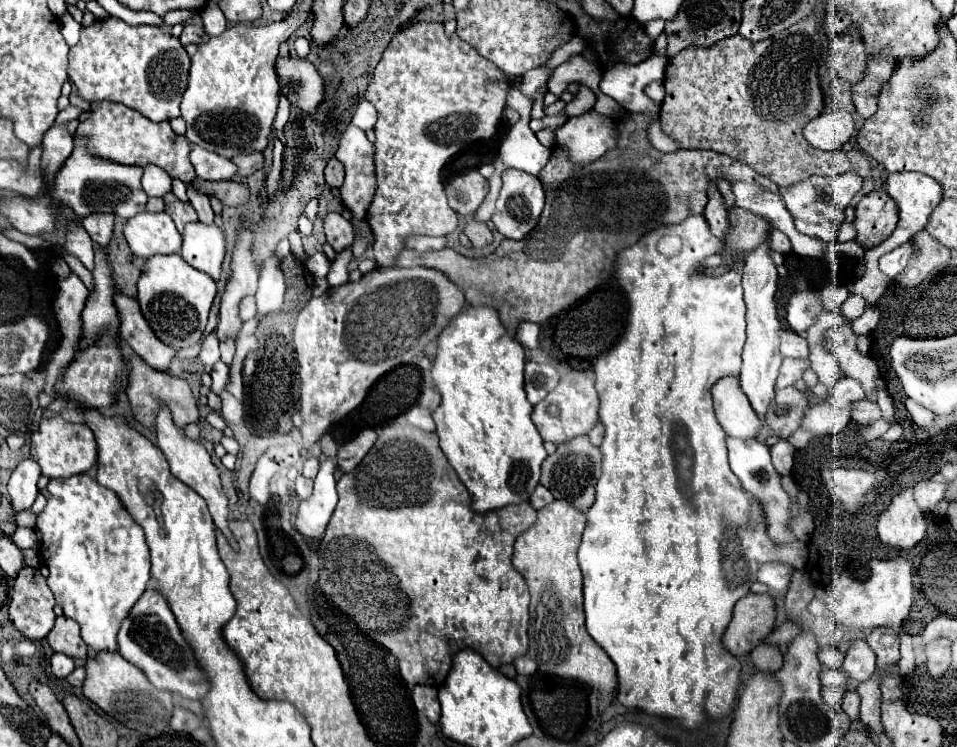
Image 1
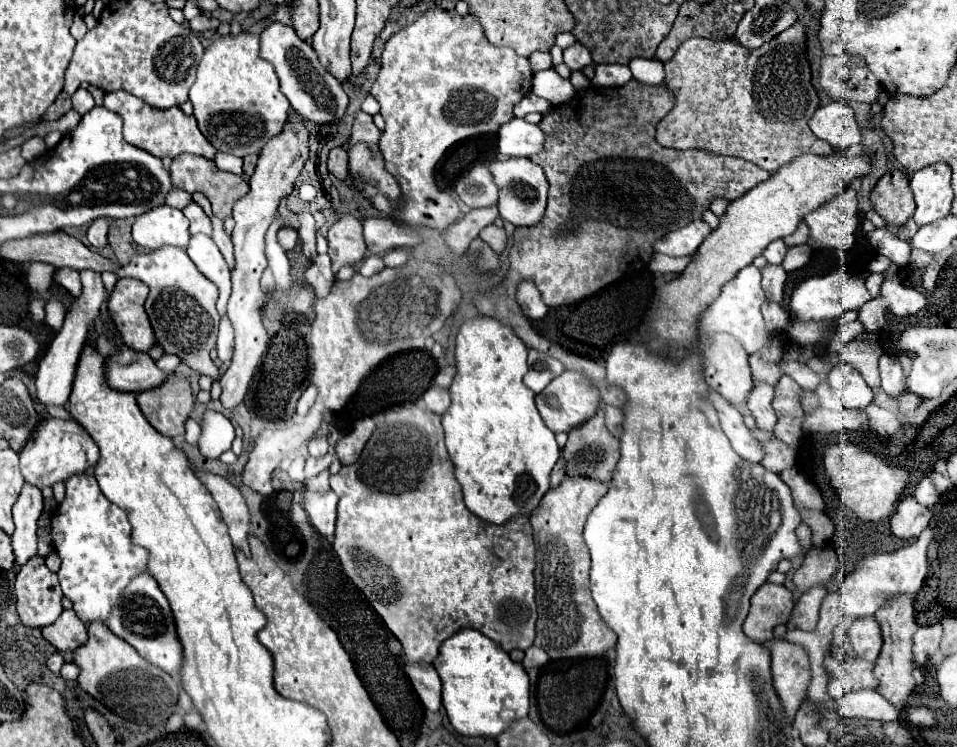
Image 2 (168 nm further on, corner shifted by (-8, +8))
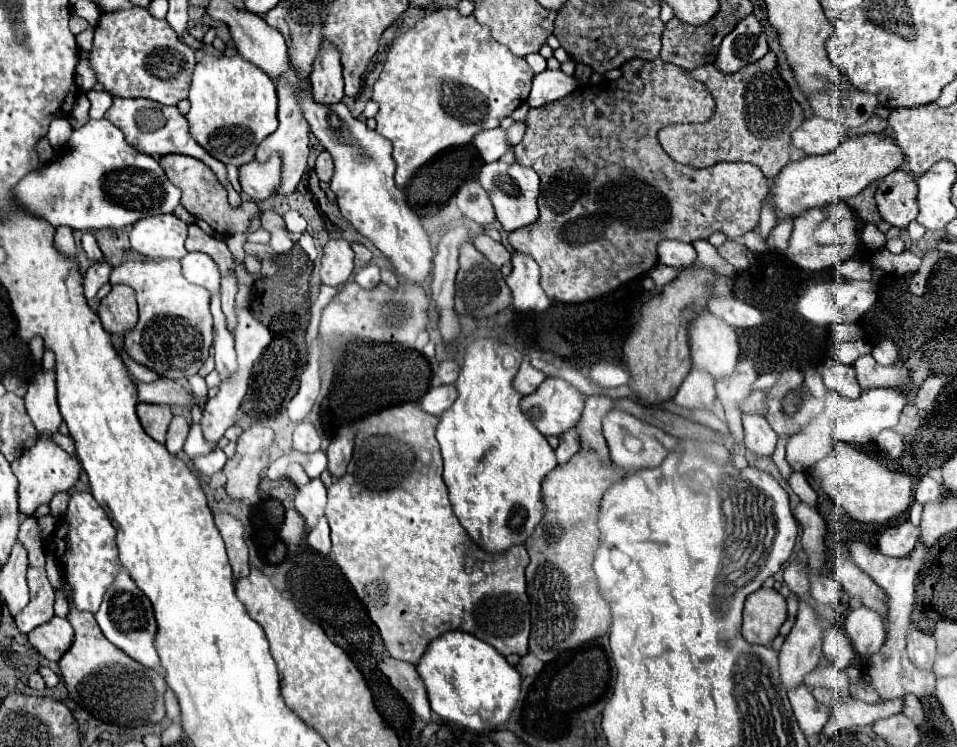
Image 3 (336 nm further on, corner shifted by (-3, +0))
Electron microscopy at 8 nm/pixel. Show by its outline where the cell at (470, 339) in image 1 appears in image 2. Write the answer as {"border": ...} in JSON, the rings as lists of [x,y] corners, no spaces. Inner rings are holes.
{"border":[[[475,317],[461,325],[455,341],[457,375],[451,385],[451,407],[441,415],[445,445],[467,509],[487,523],[503,525],[511,517],[529,515],[539,505],[541,497],[549,491],[549,473],[561,451],[555,433],[543,423],[535,407],[535,393],[523,383],[523,375],[527,373],[527,347],[511,327],[491,317]]]}

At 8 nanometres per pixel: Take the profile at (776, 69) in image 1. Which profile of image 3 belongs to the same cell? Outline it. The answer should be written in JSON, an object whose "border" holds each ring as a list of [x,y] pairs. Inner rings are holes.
{"border":[[[768,51],[760,61],[746,65],[738,73],[722,73],[716,65],[702,65],[686,71],[688,77],[704,83],[714,97],[716,111],[704,123],[676,123],[658,131],[662,149],[678,163],[690,167],[712,167],[722,161],[744,161],[756,165],[768,179],[780,173],[790,161],[804,159],[802,149],[790,145],[790,133],[804,121],[800,103],[790,95],[780,77],[776,53]]]}

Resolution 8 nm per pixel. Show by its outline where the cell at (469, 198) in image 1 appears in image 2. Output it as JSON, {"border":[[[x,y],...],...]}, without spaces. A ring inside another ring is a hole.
{"border":[[[475,165],[455,185],[459,199],[467,207],[491,207],[497,205],[497,187],[491,181],[491,173],[485,165]]]}

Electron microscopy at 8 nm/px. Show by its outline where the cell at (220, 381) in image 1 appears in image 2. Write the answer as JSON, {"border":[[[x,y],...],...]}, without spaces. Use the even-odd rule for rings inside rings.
{"border":[[[221,317],[221,325],[219,325],[219,332],[217,336],[217,355],[222,362],[227,362],[233,356],[233,343],[235,341],[235,331],[233,325],[227,317]]]}

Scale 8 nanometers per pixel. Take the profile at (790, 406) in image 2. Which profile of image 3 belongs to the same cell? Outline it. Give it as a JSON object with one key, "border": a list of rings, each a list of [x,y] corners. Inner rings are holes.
{"border":[[[754,391],[748,401],[742,403],[742,413],[758,413],[758,415],[766,415],[766,393],[764,391]]]}

